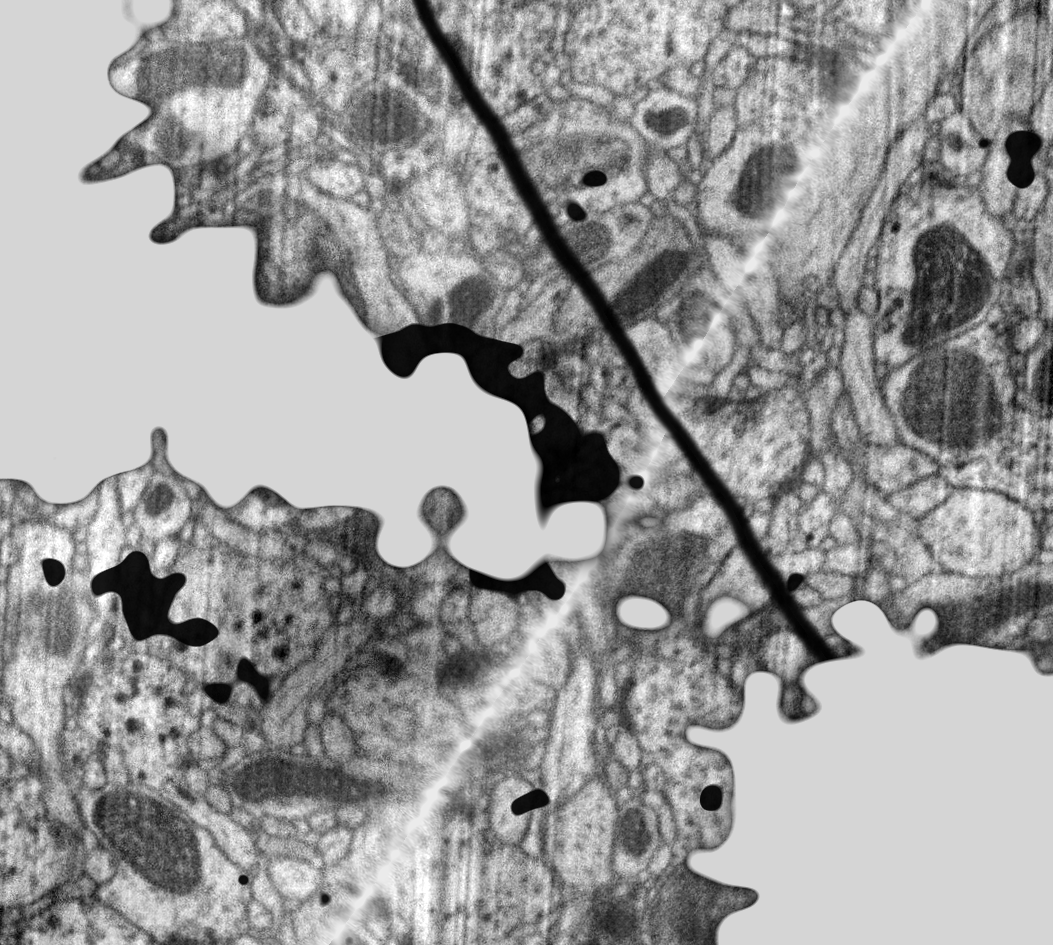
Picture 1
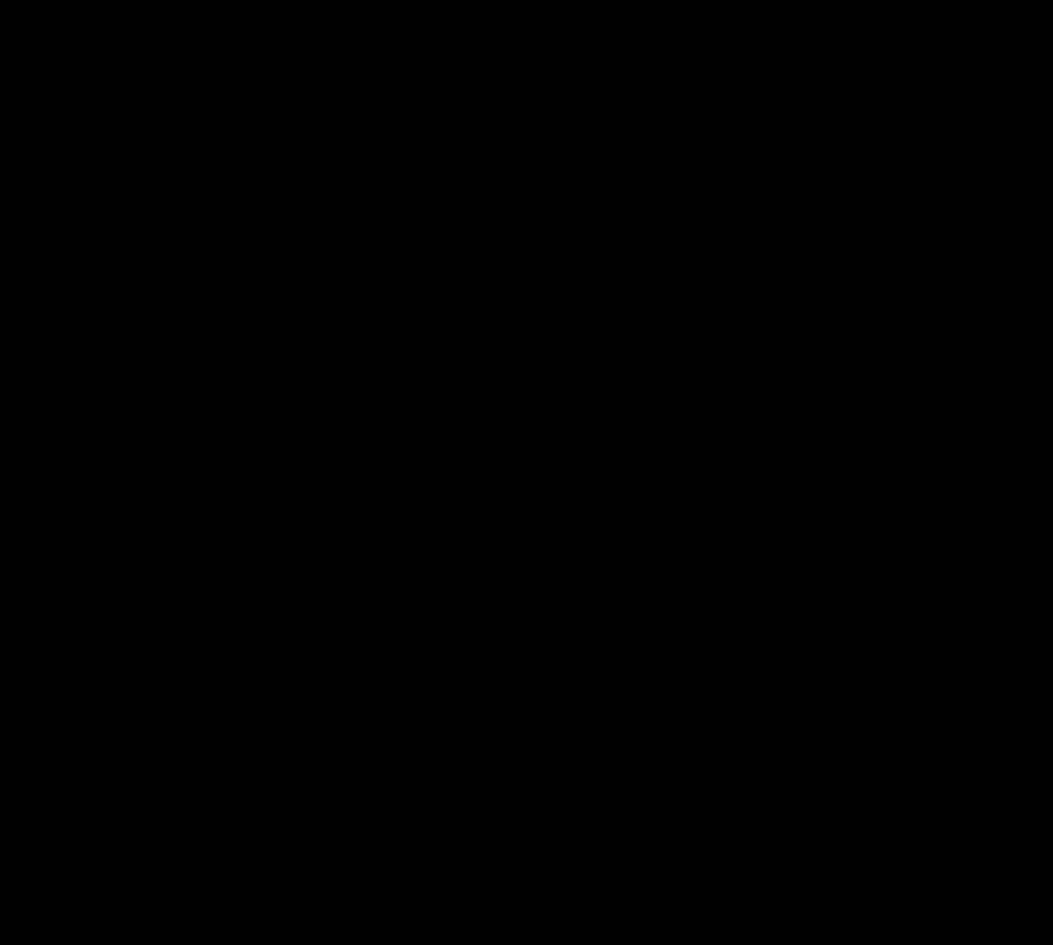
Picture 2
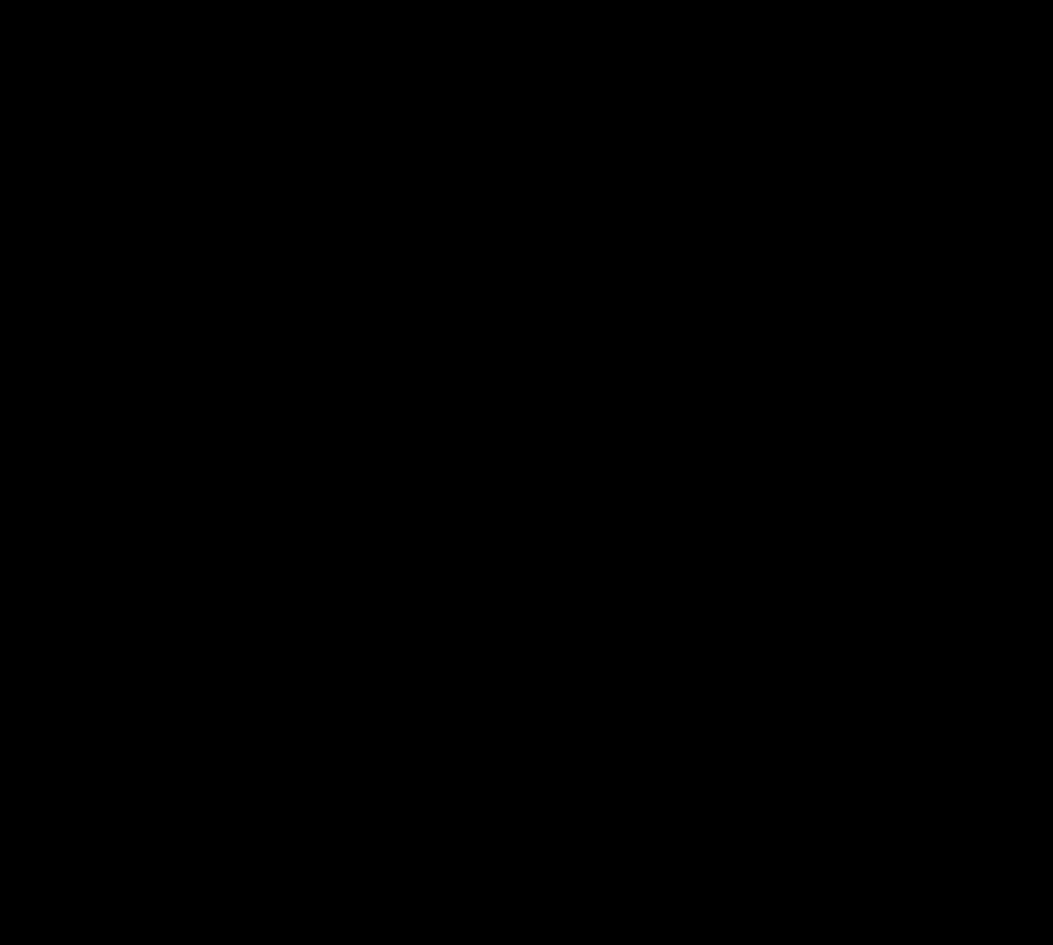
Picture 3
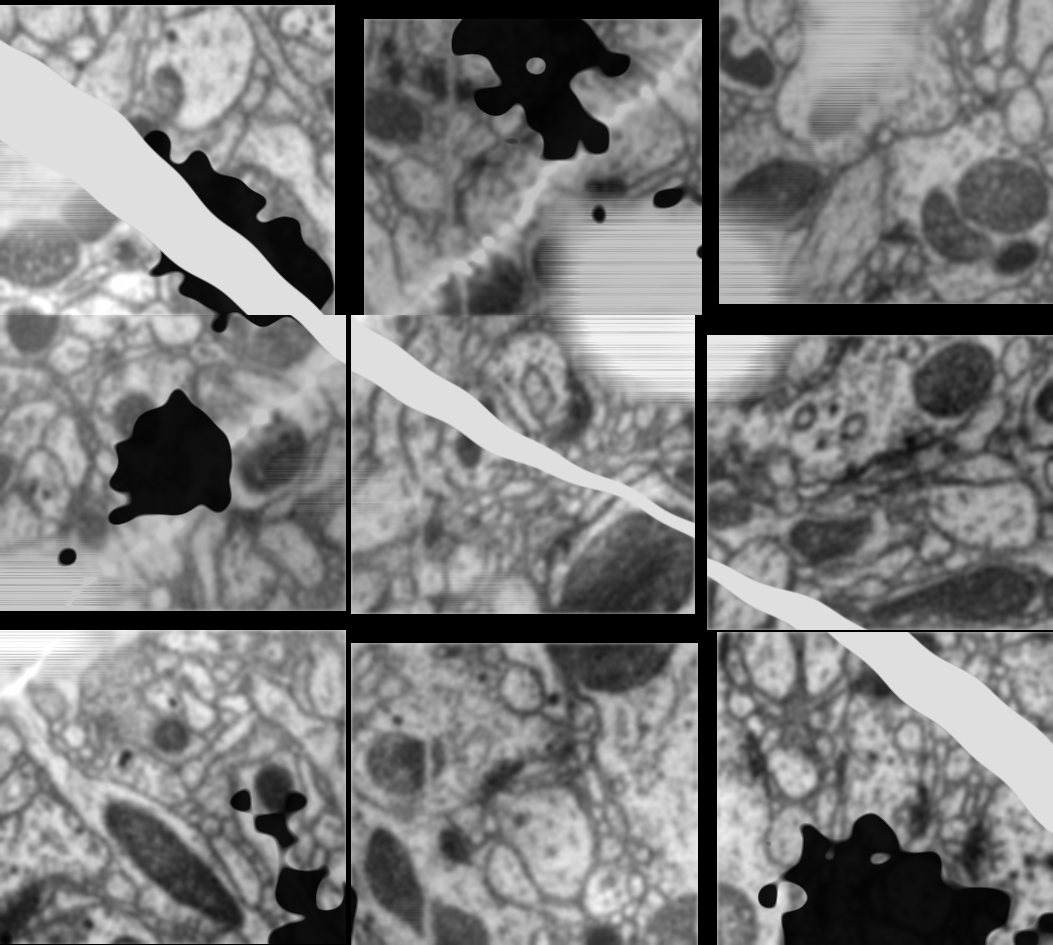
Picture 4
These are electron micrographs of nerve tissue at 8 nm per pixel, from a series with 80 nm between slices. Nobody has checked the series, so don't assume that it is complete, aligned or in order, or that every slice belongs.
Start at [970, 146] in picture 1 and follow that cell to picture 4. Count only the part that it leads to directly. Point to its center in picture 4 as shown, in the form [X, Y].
[1025, 113]

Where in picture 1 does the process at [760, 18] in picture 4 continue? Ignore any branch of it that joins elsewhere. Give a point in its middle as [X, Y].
[731, 71]

